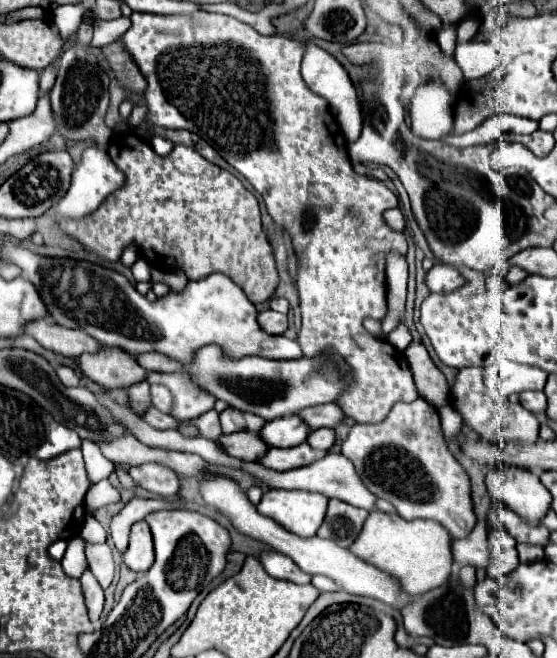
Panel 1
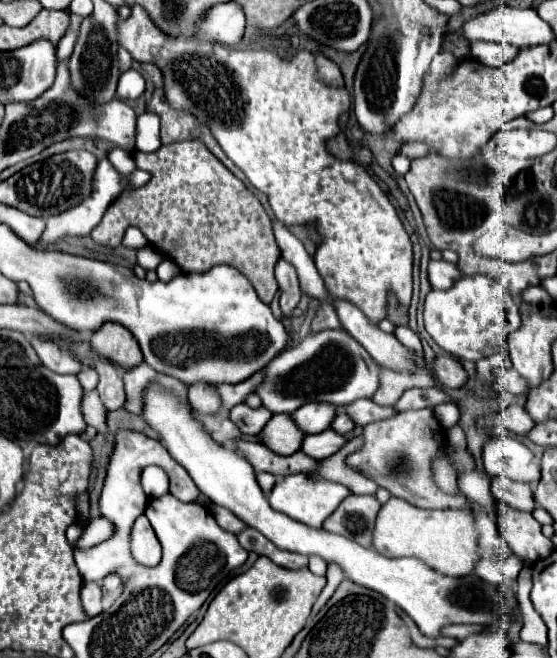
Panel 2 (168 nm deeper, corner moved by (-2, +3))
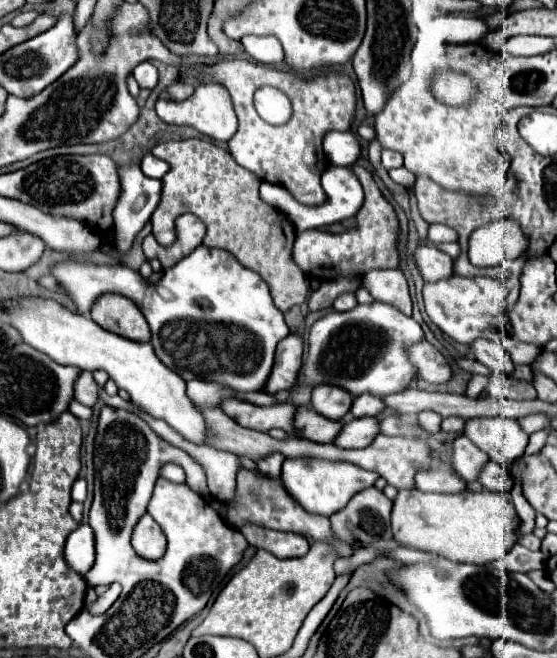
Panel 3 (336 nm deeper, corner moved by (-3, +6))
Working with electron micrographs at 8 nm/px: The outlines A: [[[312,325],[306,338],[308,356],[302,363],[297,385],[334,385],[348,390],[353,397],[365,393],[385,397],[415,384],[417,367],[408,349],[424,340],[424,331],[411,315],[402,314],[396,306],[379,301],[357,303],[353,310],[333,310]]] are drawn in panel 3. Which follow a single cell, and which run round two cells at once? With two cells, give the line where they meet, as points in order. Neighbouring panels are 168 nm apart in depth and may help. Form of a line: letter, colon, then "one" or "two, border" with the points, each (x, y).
A: one

